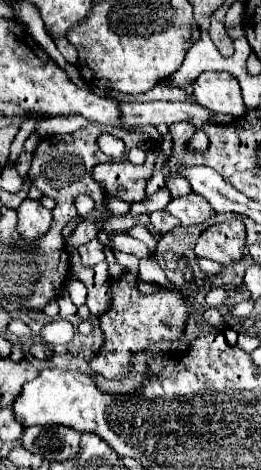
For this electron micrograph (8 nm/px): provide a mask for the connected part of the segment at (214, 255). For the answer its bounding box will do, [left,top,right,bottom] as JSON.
[195,219,245,265]

